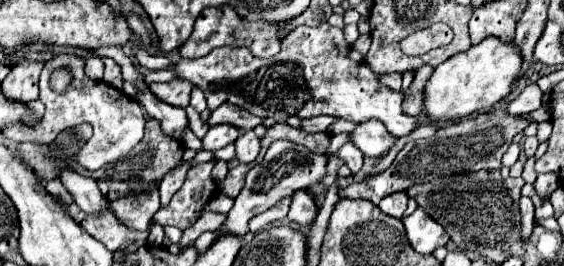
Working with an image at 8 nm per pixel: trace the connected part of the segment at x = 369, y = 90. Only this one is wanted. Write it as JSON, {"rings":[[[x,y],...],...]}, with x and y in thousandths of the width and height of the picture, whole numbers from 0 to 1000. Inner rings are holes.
{"rings":[[[567,90],[560,105],[528,98],[504,143],[504,165],[493,211],[457,218],[440,180],[394,173],[394,180],[376,188],[369,211],[358,211],[348,226],[323,218],[309,248],[309,263],[319,293],[348,316],[362,346],[372,421],[397,383],[411,383],[461,444],[479,444],[486,459],[507,459],[511,436],[553,444],[553,436],[582,429],[582,436],[603,436],[610,451],[628,451],[628,459],[649,459],[660,444],[677,451],[688,496],[695,496],[706,519],[730,504],[741,481],[741,444],[723,436],[713,414],[713,346],[699,346],[677,323],[652,248],[617,226],[617,188],[621,188],[621,165],[613,165],[606,113],[585,90]]]}

